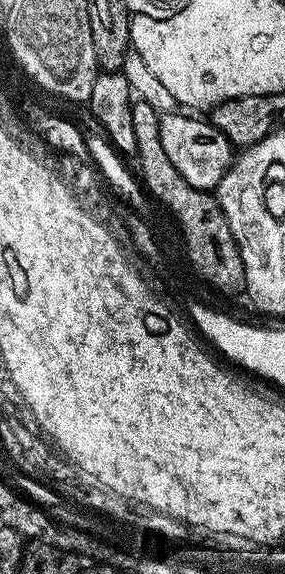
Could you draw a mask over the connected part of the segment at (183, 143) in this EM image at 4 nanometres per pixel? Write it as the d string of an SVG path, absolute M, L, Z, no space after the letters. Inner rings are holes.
M177 109L162 114L159 121L159 141L167 152L171 165L175 165L176 171L182 175L183 181L187 181L187 185L195 185L195 189L212 192L226 182L234 166L232 163L235 148L230 139L223 137L223 133L219 133L219 129L215 129L208 118L196 119L193 115L196 114L182 113Z

